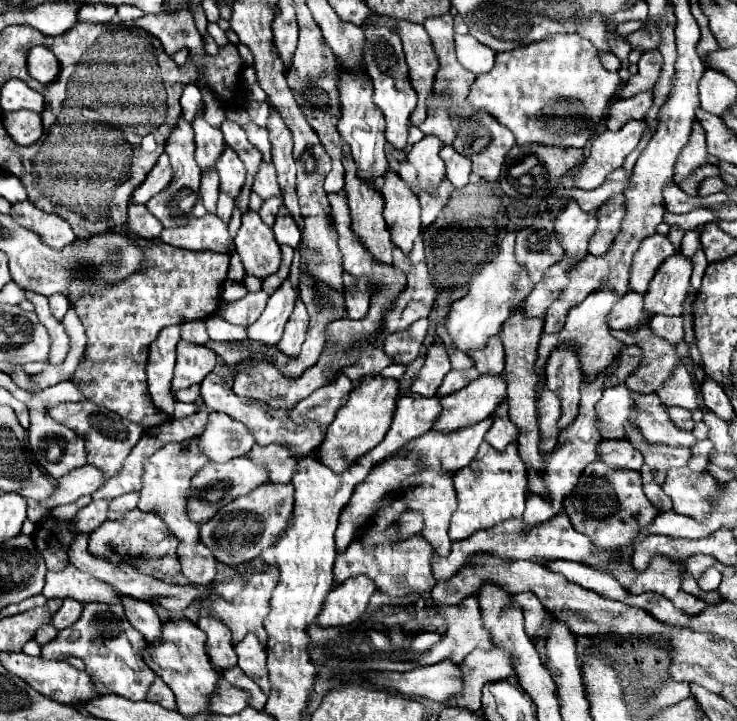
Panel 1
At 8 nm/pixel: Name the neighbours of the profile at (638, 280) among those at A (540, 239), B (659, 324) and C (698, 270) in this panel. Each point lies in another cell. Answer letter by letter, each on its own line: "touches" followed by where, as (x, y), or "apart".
A: apart
B: apart
C: apart

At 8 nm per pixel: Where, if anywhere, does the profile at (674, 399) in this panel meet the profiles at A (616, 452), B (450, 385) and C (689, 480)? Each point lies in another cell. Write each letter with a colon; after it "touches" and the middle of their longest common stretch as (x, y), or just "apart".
A: apart
B: apart
C: apart

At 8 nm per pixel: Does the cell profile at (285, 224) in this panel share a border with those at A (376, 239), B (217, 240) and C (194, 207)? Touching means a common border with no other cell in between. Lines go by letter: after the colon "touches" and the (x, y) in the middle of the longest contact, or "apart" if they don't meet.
A: apart
B: apart
C: apart

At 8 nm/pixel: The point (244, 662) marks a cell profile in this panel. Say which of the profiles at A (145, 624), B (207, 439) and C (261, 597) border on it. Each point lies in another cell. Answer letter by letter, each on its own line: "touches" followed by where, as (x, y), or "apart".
A: apart
B: apart
C: touches (246, 635)

